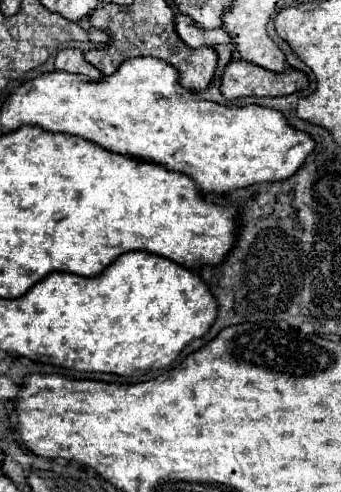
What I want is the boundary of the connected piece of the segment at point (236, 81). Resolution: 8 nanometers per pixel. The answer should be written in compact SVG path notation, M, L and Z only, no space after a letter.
M232 60L224 68L222 94L230 100L242 96L286 96L308 86L308 76L300 70L270 72L246 60Z

